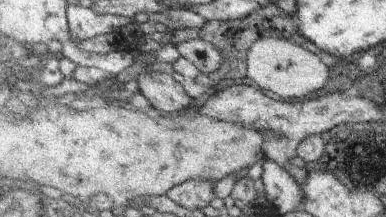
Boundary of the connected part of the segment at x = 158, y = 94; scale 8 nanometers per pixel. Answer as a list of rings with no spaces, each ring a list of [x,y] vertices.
[[[143,72],[139,75],[138,89],[150,103],[165,113],[179,113],[197,101],[182,84],[169,73]]]

